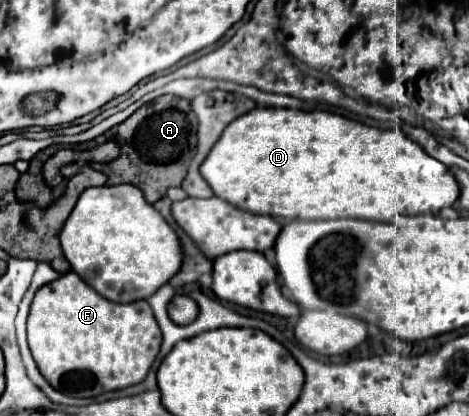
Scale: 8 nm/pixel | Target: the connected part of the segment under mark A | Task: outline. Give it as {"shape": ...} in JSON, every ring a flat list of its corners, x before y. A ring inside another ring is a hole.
{"shape":[[162,95,150,105,140,107,124,123,114,127,114,139,120,145,120,155,110,163,102,163,102,171,108,177,106,185,130,183,144,193,148,203,162,199,166,189,180,187,186,175,186,167,196,151,196,127,198,119,188,99]]}

